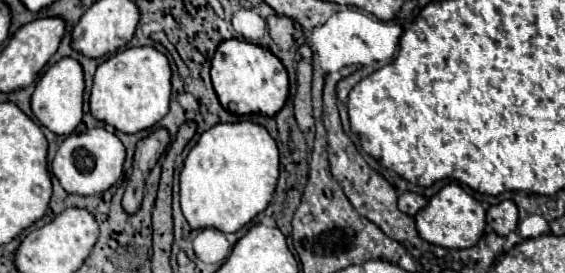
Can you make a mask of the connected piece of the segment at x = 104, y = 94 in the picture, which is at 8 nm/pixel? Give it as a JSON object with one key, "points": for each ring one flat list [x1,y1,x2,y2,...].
{"points":[[152,46,126,48,98,66,90,92,90,114,120,132,136,134,168,114,170,90,170,64,162,52]]}

